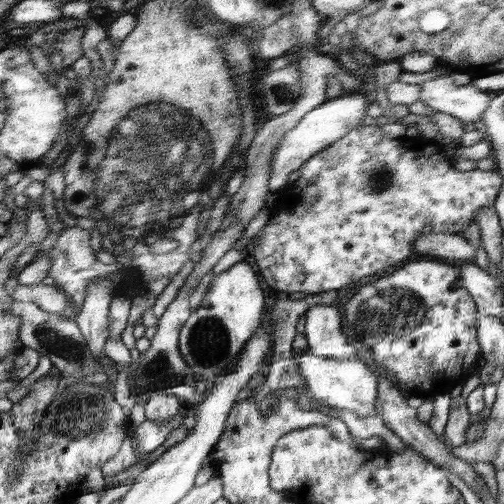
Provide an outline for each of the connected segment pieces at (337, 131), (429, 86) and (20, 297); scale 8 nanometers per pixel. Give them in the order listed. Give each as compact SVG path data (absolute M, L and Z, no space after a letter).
M358 93L343 94L338 98L327 99L318 108L308 112L298 126L290 128L286 134L283 134L275 148L274 158L271 160L271 190L283 191L291 172L302 168L315 154L323 152L327 146L342 140L353 128L360 126L362 119L367 115L366 108L370 102L372 98Z
M448 75L426 81L420 86L420 101L465 124L481 120L490 101L499 93L480 90L472 83L458 86Z
M18 284L12 296L16 301L34 303L40 309L60 315L69 307L67 296L59 289L52 286L36 284L34 287L26 287L26 284Z

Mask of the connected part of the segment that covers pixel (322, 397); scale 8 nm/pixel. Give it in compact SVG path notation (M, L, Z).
M308 351L292 360L296 361L299 373L306 380L305 388L310 392L311 398L319 405L350 411L358 415L358 419L367 423L368 418L379 417L378 410L376 410L376 399L379 398L379 382L374 371L370 370L364 361L354 357L344 360L324 358Z

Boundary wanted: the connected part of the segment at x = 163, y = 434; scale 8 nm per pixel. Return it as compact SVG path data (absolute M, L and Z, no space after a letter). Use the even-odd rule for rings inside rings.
M183 410L182 412L178 412L172 420L163 423L146 420L138 427L134 427L134 437L139 440L140 445L138 450L134 450L137 460L139 452L144 454L144 452L149 453L156 450L158 446L162 446L162 444L166 442L168 434L170 434L172 430L176 430L176 428L180 428L182 424L188 423L188 416Z

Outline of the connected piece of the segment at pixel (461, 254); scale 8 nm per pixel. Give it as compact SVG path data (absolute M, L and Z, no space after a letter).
M445 232L419 234L413 240L413 249L416 249L418 254L434 256L440 260L473 263L476 259L476 246L470 244L462 237L462 234L446 234Z

